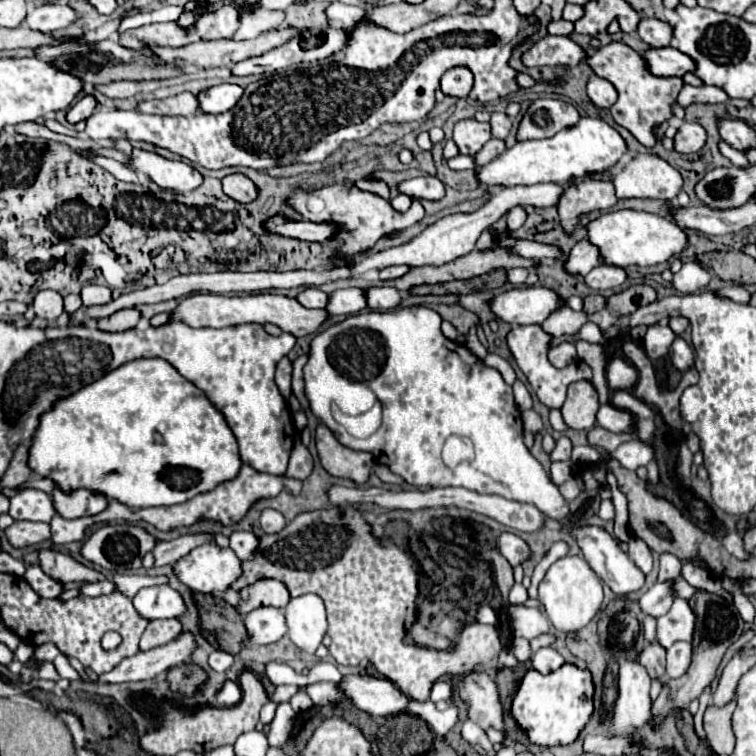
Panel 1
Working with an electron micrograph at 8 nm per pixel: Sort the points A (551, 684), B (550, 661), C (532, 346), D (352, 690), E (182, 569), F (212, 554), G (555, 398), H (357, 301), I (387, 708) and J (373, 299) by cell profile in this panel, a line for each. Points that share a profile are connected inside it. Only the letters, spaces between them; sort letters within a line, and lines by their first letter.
A
B
C G
D I
E F
H
J

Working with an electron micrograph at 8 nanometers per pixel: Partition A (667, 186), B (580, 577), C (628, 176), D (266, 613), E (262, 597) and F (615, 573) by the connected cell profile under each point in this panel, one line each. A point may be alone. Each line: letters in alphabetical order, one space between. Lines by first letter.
A C
B
D
E
F

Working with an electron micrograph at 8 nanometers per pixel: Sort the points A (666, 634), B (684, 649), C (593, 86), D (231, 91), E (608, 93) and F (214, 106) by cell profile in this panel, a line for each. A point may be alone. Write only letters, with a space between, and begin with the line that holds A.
A
B
C E
D F

